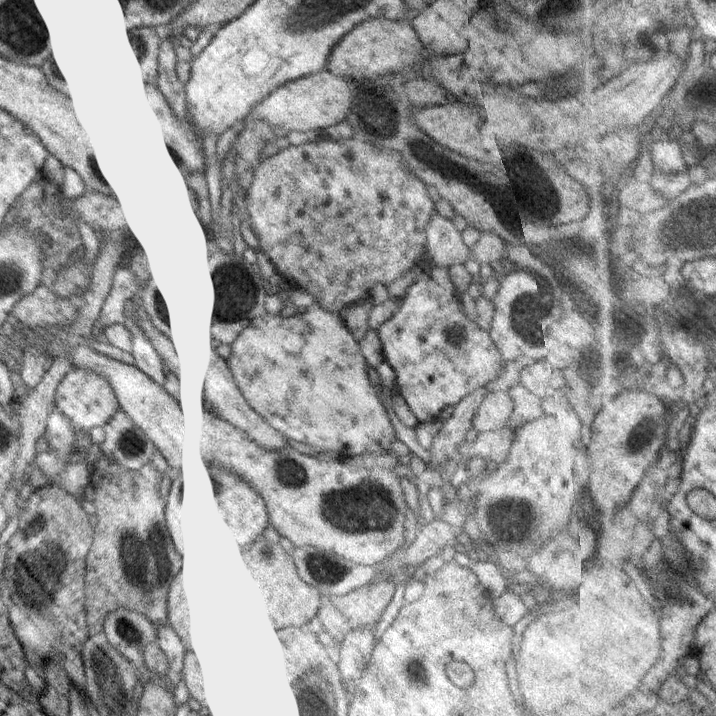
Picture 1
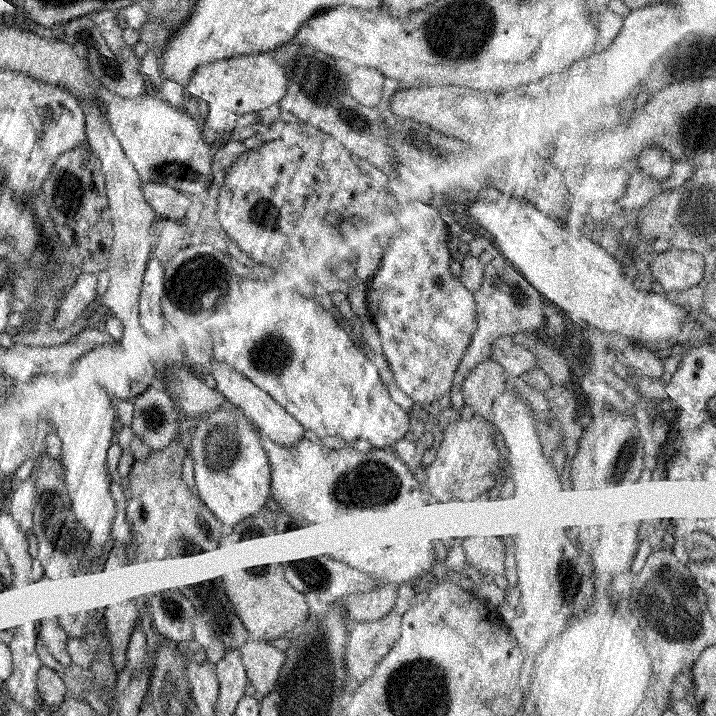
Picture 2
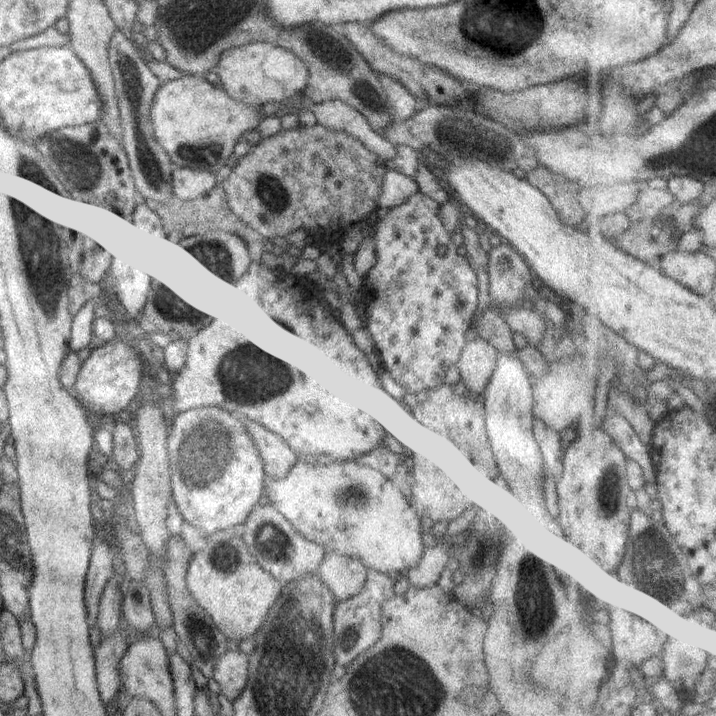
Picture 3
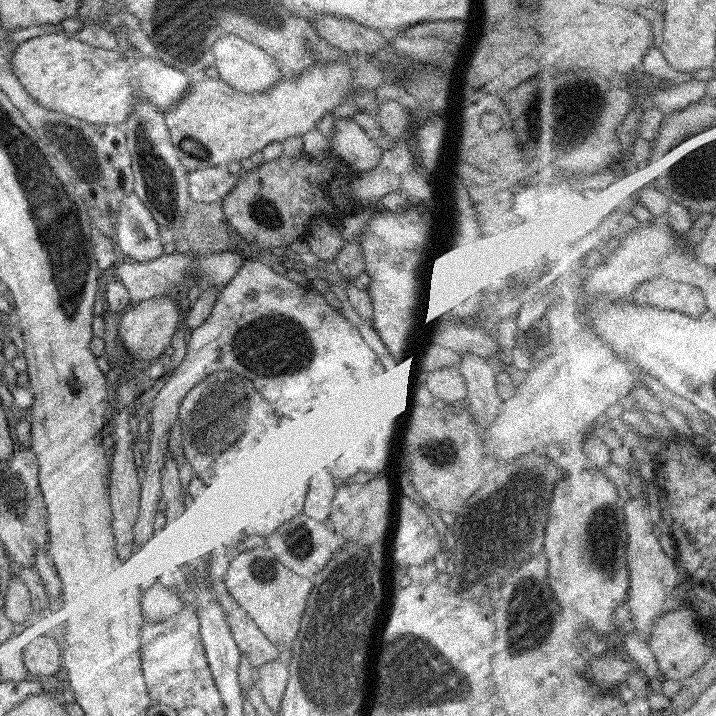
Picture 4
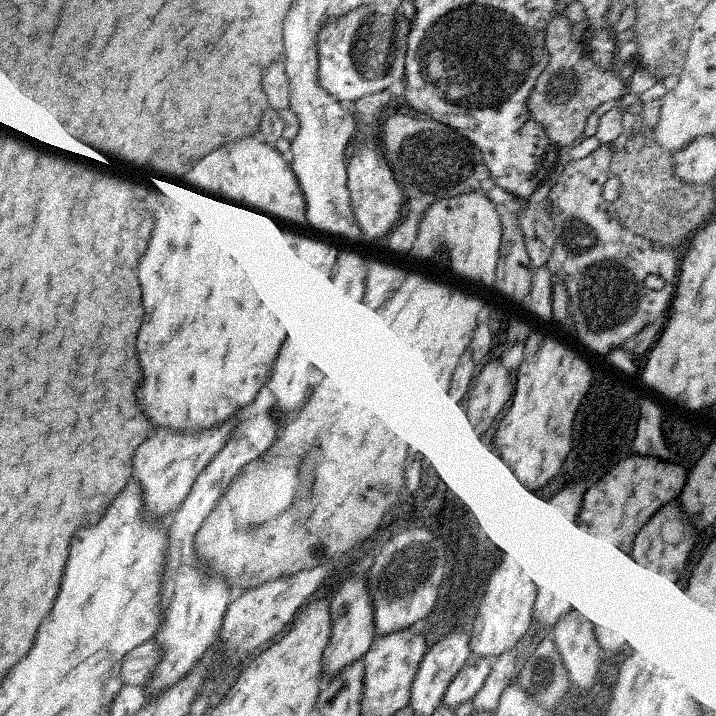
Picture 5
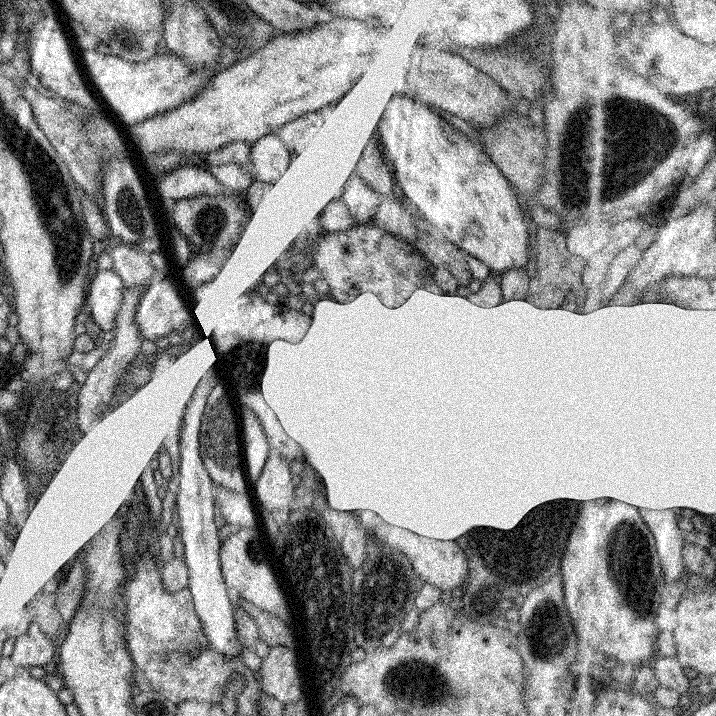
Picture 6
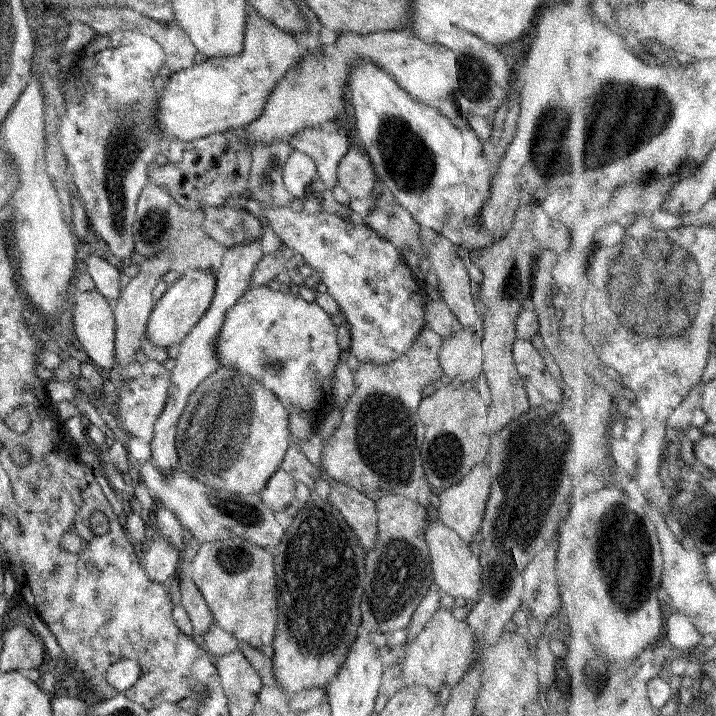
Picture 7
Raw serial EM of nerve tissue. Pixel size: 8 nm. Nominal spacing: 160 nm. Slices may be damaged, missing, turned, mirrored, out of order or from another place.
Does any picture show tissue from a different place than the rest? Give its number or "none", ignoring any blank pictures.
5

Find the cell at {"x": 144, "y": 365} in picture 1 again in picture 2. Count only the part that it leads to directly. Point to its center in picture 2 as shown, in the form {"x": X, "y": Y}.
{"x": 152, "y": 319}

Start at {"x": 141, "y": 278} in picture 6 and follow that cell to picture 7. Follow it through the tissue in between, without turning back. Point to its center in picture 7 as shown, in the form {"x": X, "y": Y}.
{"x": 106, "y": 278}

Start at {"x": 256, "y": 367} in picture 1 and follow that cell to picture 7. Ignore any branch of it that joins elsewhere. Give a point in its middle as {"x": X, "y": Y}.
{"x": 288, "y": 346}

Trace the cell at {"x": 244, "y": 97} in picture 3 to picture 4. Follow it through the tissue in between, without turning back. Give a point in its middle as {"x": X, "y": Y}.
{"x": 247, "y": 69}

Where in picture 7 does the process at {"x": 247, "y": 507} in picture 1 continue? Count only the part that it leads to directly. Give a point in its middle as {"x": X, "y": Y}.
{"x": 234, "y": 434}

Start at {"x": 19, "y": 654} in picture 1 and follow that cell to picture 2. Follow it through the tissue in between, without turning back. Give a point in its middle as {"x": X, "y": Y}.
{"x": 55, "y": 638}

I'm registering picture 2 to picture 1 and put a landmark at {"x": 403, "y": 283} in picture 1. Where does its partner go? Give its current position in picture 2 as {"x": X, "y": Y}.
{"x": 391, "y": 256}

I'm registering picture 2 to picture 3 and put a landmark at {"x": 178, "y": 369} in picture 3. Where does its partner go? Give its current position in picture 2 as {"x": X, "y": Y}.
{"x": 204, "y": 346}

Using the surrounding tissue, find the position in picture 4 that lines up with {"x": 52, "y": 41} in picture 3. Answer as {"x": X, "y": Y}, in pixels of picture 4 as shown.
{"x": 52, "y": 36}

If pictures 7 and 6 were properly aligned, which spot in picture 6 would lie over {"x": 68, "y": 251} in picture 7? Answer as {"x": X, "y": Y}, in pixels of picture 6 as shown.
{"x": 71, "y": 224}

